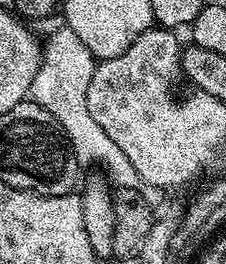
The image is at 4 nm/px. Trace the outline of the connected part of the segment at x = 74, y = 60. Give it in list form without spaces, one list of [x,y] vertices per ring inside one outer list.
[[[67,28],[56,30],[49,36],[48,42],[42,46],[42,61],[36,78],[32,81],[31,97],[46,112],[50,112],[60,122],[60,127],[64,129],[64,136],[68,140],[68,145],[76,154],[76,163],[82,168],[88,168],[92,158],[104,158],[104,166],[108,169],[106,178],[113,187],[134,188],[146,196],[146,200],[151,203],[157,201],[157,187],[146,184],[138,172],[134,172],[134,164],[122,156],[122,148],[102,132],[98,120],[90,116],[90,108],[86,104],[86,88],[90,88],[90,76],[96,70],[97,59],[93,58],[90,48],[74,36],[74,32]]]

